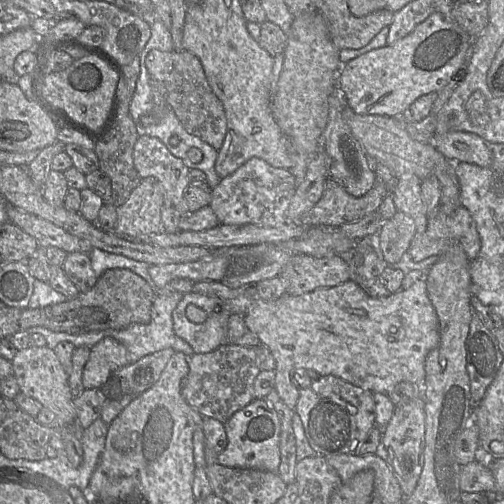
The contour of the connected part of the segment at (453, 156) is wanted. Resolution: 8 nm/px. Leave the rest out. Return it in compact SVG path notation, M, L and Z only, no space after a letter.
M452 131L432 138L434 147L448 160L458 160L488 167L493 154L480 136L464 131Z

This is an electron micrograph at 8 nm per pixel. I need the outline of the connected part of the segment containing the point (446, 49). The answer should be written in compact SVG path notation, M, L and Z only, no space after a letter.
M439 12L430 14L409 34L393 44L372 49L344 64L337 82L344 104L357 114L401 117L404 110L418 97L438 92L449 82L463 64L470 39L471 37L454 20L447 20Z

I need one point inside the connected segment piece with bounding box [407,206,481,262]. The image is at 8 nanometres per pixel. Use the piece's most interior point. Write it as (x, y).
(443, 230)

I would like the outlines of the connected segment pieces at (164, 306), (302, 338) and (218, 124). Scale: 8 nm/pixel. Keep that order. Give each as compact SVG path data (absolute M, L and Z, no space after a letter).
M169 286L162 289L156 289L155 299L151 310L151 320L147 324L133 324L124 329L106 329L101 331L91 331L79 335L48 330L48 333L45 333L44 337L47 343L46 346L50 349L54 349L58 343L68 341L69 343L72 343L74 347L84 346L91 348L103 338L112 337L126 348L128 365L137 362L147 355L168 348L173 349L175 352L182 352L187 357L190 357L194 355L193 349L186 341L179 338L173 330L172 313L184 294L186 293L177 292Z
M425 279L386 298L372 298L364 288L348 280L335 287L319 288L301 295L286 293L270 301L242 295L223 302L232 314L243 318L248 330L258 336L260 345L271 352L275 360L274 389L293 411L299 398L294 382L294 373L298 369L310 369L321 376L333 375L364 390L386 395L401 382L424 384L426 357L440 342L438 317L429 299Z
M150 50L145 55L144 62L151 87L162 96L183 129L218 151L226 134L224 110L207 86L197 59L181 50Z

